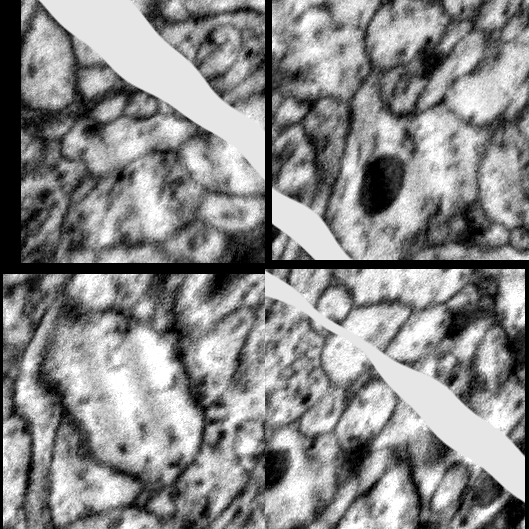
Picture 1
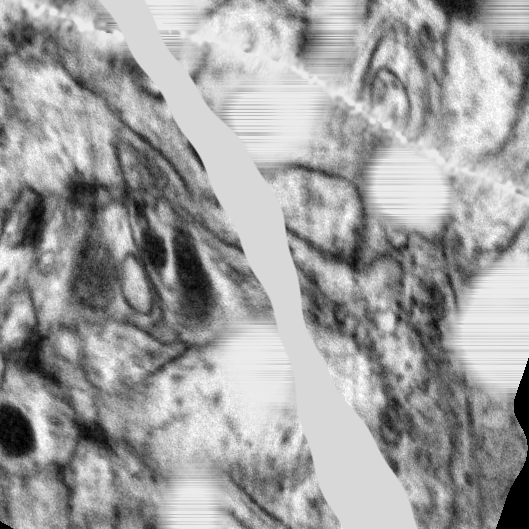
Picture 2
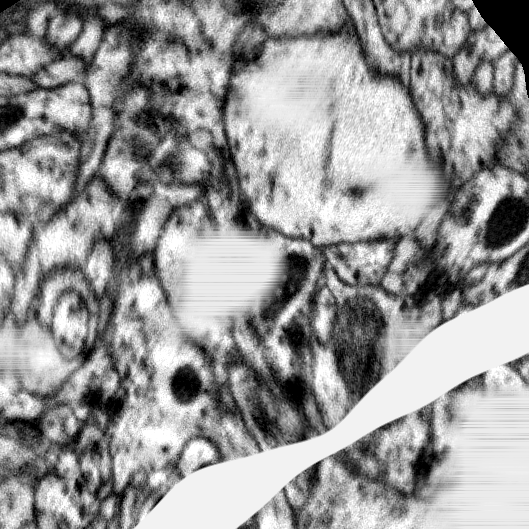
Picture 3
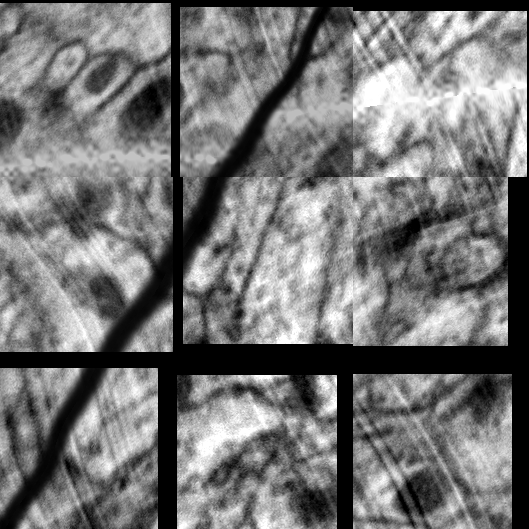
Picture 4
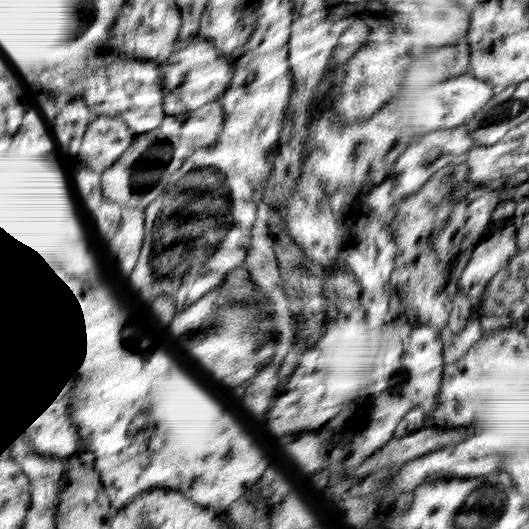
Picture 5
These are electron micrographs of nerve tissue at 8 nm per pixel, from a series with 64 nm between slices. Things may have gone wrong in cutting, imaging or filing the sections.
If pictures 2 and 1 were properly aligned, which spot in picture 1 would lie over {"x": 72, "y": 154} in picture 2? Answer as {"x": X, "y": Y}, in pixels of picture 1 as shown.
{"x": 295, "y": 48}

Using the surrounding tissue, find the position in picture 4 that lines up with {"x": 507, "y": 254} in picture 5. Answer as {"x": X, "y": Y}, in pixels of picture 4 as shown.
{"x": 465, "y": 237}

